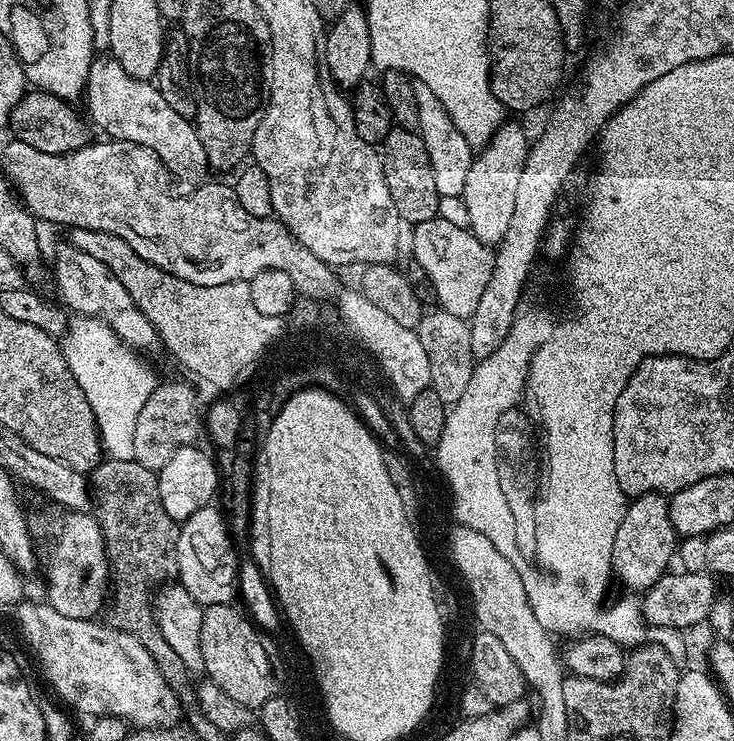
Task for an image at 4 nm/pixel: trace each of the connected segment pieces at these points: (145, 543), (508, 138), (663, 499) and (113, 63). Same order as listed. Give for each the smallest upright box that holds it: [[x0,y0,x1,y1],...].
[[90,458,192,694],[463,122,530,246],[612,492,678,593],[87,59,209,176]]

